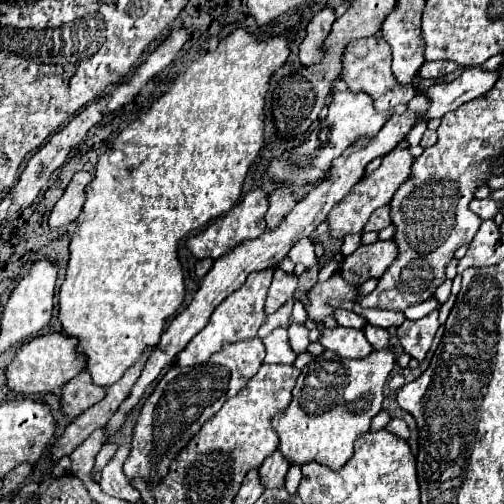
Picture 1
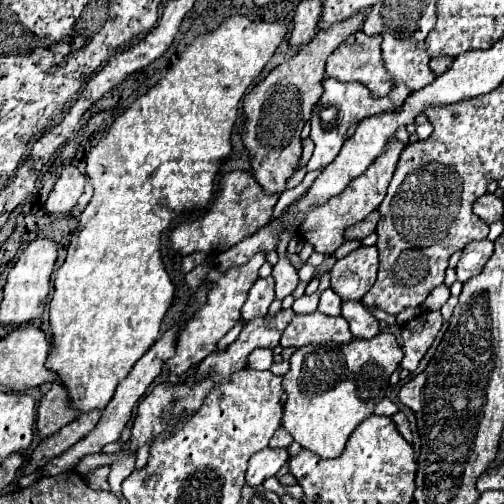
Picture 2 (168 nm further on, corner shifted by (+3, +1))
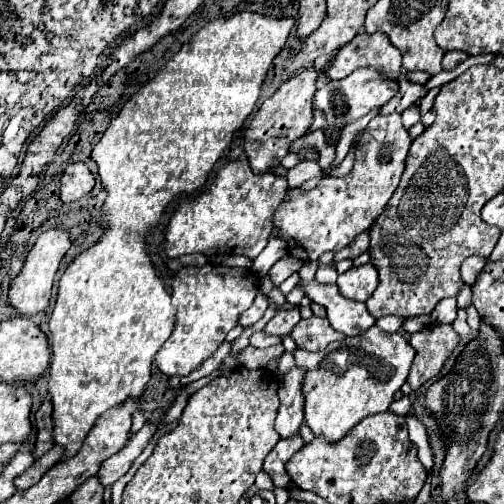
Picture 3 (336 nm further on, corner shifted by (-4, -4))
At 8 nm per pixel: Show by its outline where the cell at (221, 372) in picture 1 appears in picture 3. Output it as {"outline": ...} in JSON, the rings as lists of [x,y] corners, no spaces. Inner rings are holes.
{"outline":[[[293,307],[293,309],[279,309],[275,313],[275,317],[265,325],[265,333],[267,335],[287,335],[291,333],[291,329],[297,325],[299,321],[299,307]]]}

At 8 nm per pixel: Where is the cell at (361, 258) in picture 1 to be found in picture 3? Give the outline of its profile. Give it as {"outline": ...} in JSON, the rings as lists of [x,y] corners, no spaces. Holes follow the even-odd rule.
{"outline":[[[371,263],[361,267],[351,267],[343,275],[339,275],[337,285],[343,297],[353,301],[367,301],[373,291],[377,289],[377,271],[371,267]]]}

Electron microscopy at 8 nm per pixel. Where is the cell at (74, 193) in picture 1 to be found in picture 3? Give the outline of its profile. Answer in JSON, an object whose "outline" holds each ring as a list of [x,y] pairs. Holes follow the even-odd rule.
{"outline":[[[85,163],[69,165],[61,175],[61,201],[71,203],[85,197],[95,185],[95,179]]]}

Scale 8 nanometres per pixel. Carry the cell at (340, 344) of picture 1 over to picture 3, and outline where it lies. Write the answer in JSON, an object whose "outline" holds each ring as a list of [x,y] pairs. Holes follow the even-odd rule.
{"outline":[[[313,315],[309,319],[301,319],[291,331],[291,337],[295,339],[297,347],[307,351],[317,351],[317,349],[325,349],[333,341],[341,341],[345,335],[335,331],[327,319]]]}

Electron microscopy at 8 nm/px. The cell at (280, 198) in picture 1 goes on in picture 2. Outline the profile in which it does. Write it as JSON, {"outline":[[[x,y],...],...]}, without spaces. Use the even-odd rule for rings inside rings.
{"outline":[[[364,12],[350,16],[348,20],[336,22],[326,30],[316,32],[312,42],[304,46],[296,56],[274,68],[262,82],[258,82],[244,98],[244,114],[246,114],[246,128],[244,128],[244,144],[252,158],[254,178],[260,182],[264,192],[268,194],[282,194],[286,190],[286,182],[298,170],[298,162],[302,156],[300,132],[304,124],[310,120],[312,108],[320,100],[324,88],[324,68],[326,58],[346,40],[350,34],[362,30]]]}

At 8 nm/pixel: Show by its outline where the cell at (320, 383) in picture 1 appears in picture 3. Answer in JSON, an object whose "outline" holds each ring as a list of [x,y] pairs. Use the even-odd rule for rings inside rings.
{"outline":[[[375,325],[355,337],[335,341],[317,353],[295,349],[295,363],[307,367],[303,379],[307,425],[315,435],[339,441],[367,415],[389,409],[393,395],[407,381],[413,359],[415,349],[409,345],[407,335],[401,331],[385,333]]]}

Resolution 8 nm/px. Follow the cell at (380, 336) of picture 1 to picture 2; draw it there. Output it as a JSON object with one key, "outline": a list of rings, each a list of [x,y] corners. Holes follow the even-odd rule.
{"outline":[[[342,302],[342,316],[350,324],[354,338],[368,340],[380,332],[378,320],[360,302]]]}

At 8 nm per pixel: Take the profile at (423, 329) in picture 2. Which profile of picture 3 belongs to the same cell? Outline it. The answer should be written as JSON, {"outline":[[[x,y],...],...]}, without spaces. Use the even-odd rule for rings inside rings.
{"outline":[[[427,325],[423,331],[413,333],[409,343],[417,351],[417,355],[411,365],[407,383],[413,391],[417,391],[423,383],[439,375],[445,361],[459,345],[459,335],[451,325]]]}

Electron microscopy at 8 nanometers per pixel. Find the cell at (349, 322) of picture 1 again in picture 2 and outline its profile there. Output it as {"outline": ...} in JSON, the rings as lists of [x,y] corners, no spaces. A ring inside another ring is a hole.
{"outline":[[[326,288],[326,290],[320,294],[318,310],[320,310],[322,314],[328,314],[328,316],[338,316],[338,314],[340,314],[340,308],[342,308],[342,300],[332,292],[332,288]]]}

